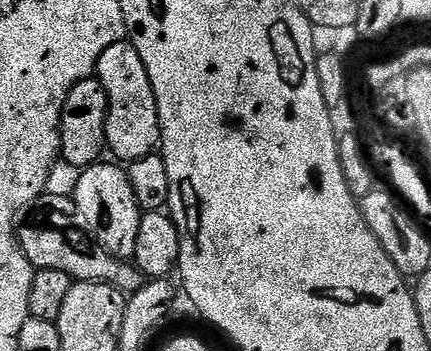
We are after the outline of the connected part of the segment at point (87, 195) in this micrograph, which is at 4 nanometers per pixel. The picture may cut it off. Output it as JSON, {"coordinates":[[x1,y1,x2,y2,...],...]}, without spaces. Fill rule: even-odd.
{"coordinates":[[102,160,94,166,84,167,78,174,81,175,77,178,77,187,71,190,71,197,80,225,88,231,94,242,111,252,111,256,132,259,143,211,128,169,116,161]]}

